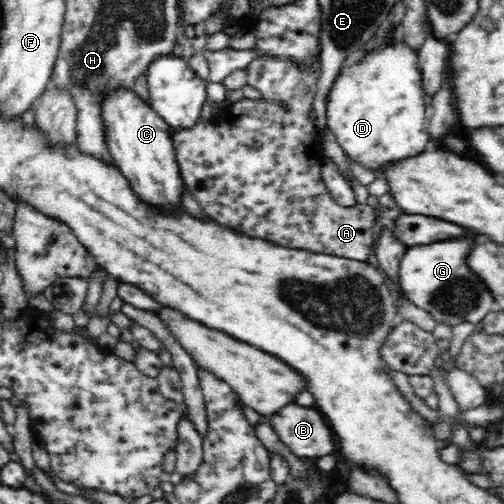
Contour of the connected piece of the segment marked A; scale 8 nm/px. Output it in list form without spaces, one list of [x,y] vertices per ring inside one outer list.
[[[256,57],[247,66],[247,84],[259,90],[261,98],[231,104],[232,119],[226,120],[226,124],[214,125],[198,116],[192,127],[173,128],[176,163],[185,187],[190,189],[203,212],[224,226],[242,230],[252,237],[272,238],[272,242],[297,250],[368,261],[375,244],[372,234],[374,209],[368,203],[349,207],[336,204],[322,179],[321,134],[310,121],[320,73],[320,67],[309,72],[308,68],[294,66],[292,61],[280,57]]]

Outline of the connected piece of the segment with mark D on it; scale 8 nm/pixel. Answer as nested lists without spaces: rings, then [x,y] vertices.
[[[394,39],[384,43],[380,50],[364,50],[360,62],[350,66],[344,64],[337,73],[336,84],[326,103],[327,129],[334,133],[348,159],[360,163],[371,172],[373,167],[380,167],[381,164],[420,154],[429,141],[424,116],[424,112],[428,112],[429,108],[418,68],[418,55],[419,53],[415,49],[412,50],[404,40]]]

